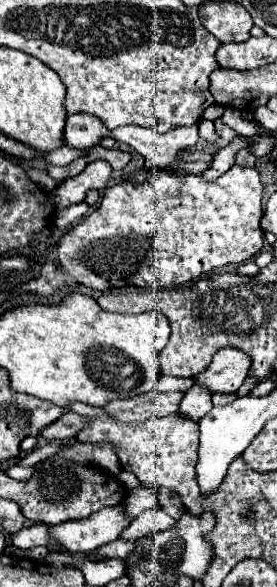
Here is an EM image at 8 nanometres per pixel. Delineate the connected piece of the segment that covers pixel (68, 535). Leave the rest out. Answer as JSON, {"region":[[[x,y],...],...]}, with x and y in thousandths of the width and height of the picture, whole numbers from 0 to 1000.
{"region":[[[440,857],[412,860],[412,867],[361,867],[354,874],[339,874],[339,881],[318,884],[195,894],[181,901],[181,915],[253,942],[325,942],[426,918],[455,894],[469,894],[469,888],[477,884],[455,877],[455,864]]]}

